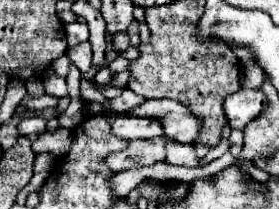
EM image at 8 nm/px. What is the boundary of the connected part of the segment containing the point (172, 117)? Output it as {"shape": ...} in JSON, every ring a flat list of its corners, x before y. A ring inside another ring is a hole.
{"shape":[[145,100,143,106,137,106,135,110,127,110,127,114,135,114,143,118,145,116,159,118,159,122,163,122,165,136,185,144,195,142,201,126,201,120,193,116,189,108,185,108,175,100]]}

